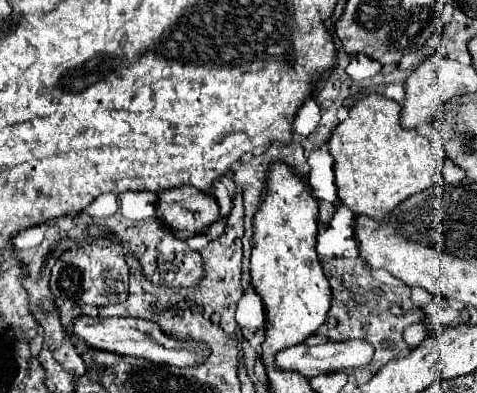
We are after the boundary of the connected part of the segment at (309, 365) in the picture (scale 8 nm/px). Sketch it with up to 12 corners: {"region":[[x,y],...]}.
{"region":[[366,340],[288,346],[276,368],[318,376],[362,368],[374,348]]}

